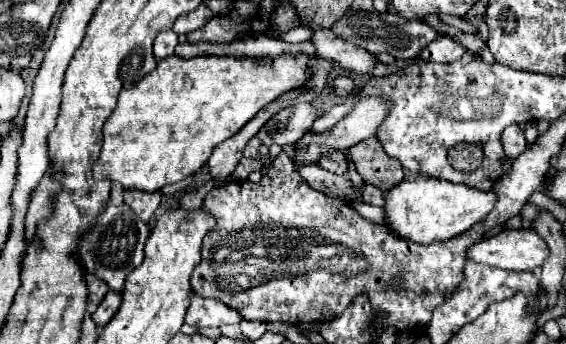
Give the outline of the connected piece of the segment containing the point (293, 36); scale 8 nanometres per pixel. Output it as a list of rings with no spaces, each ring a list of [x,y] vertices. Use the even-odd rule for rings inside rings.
[[[298,26],[298,28],[292,28],[288,32],[280,32],[280,34],[274,34],[274,38],[282,40],[282,42],[306,42],[310,36],[310,30],[304,28],[304,26]]]

